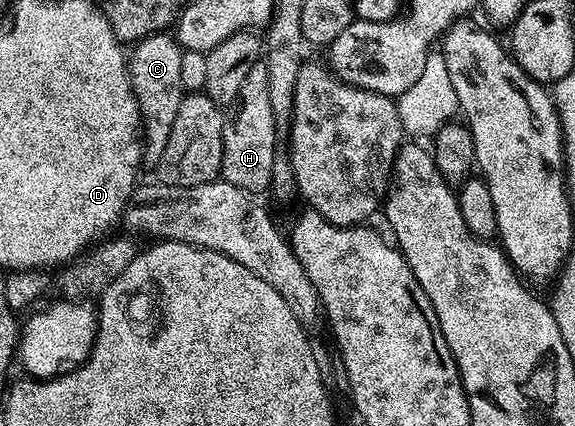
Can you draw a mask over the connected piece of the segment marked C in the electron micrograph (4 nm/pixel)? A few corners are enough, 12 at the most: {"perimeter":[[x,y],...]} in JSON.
{"perimeter":[[169,33],[128,54],[144,162],[157,167],[184,97],[183,49]]}

